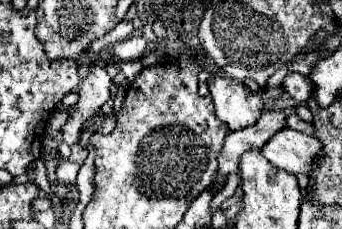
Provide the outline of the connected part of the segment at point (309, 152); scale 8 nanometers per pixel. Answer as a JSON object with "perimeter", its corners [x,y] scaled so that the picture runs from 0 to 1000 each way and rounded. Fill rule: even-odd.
{"perimeter":[[[839,555],[804,581],[804,598],[763,642],[763,668],[816,738],[904,764],[921,694],[939,668],[939,624],[915,590],[892,590]]]}

